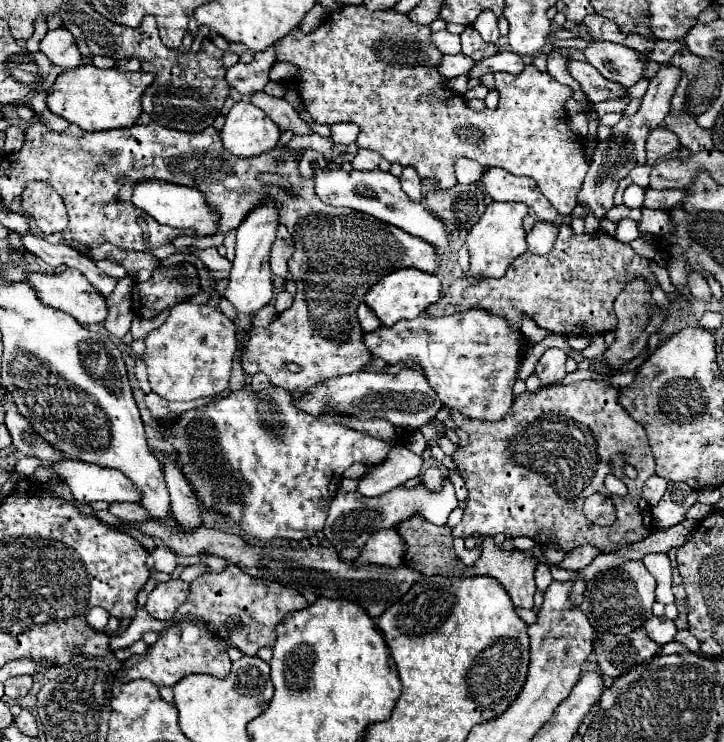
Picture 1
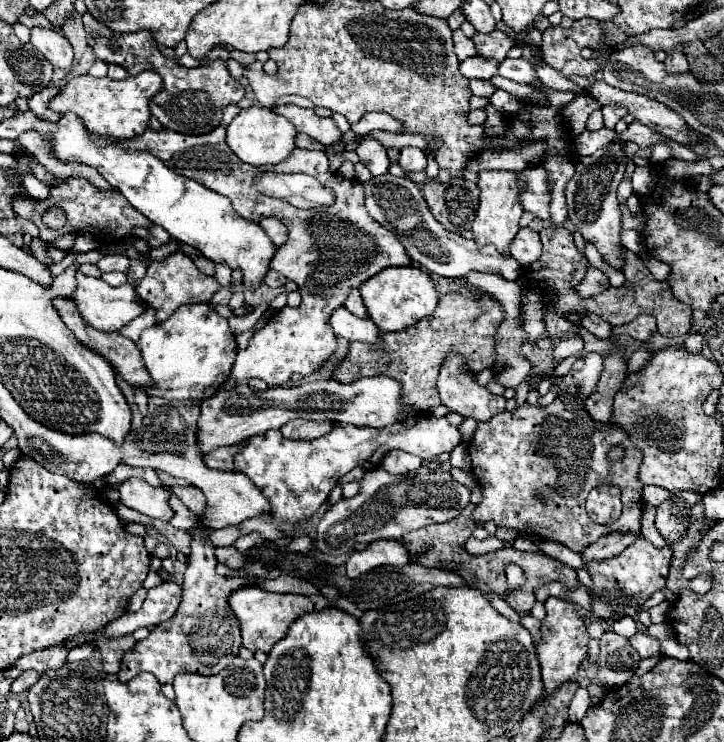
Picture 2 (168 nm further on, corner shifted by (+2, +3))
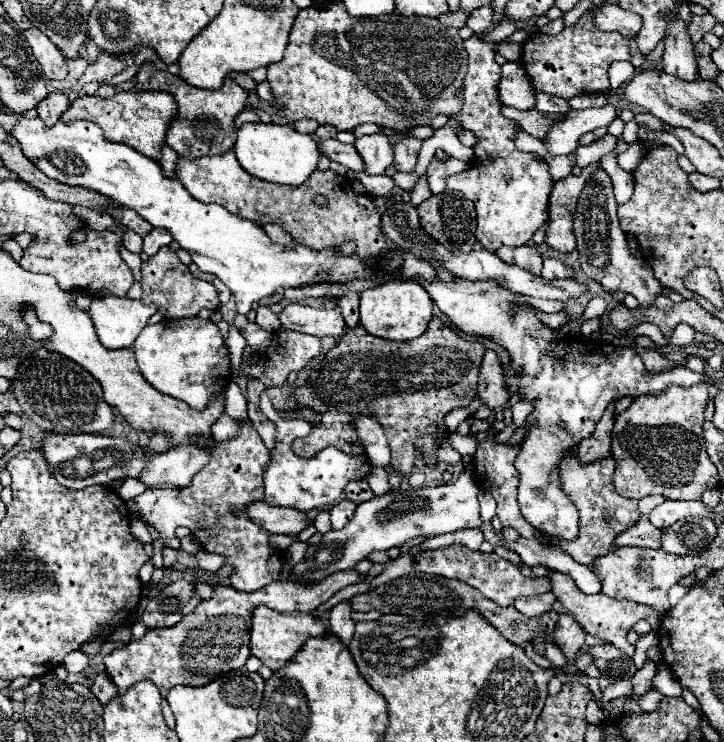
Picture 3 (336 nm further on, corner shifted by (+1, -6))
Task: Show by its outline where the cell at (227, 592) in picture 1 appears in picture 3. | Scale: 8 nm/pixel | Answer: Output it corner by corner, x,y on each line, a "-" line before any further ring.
257,607
253,613
253,627
251,627
251,653
263,661
271,671
283,667
295,653
305,645
309,637
323,637
325,625
321,619
313,617
311,613
279,613
269,607

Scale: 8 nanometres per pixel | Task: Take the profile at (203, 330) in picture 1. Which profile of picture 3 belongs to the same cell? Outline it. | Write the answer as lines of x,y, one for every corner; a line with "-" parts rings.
201,317
163,319
147,325
133,345
139,371
157,391
185,401
191,409
203,411
211,395
221,393
231,381
231,363
225,341
215,323

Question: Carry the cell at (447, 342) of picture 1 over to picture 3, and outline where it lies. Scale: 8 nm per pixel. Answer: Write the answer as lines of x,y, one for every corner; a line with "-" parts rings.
291,303
283,307
279,313
279,321
285,329
309,333
315,337
335,337
343,339
345,323
339,315
339,309
313,309
299,303

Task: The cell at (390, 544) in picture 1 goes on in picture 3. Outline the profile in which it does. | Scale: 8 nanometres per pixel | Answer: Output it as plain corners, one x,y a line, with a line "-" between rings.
343,601
335,605
329,613
329,633
335,635
341,643
349,645
355,633
355,621
351,619
351,607
349,601

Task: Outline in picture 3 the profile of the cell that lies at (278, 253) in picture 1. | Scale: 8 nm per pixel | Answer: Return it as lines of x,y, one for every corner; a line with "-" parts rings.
263,225
263,231
269,235
271,241
275,241
279,245
289,245
293,241
291,235
283,227
279,227
279,225

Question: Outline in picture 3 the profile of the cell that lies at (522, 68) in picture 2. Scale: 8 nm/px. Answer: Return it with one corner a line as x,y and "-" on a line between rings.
537,91
535,97
537,97
537,105
535,105
537,111
565,115
571,109
569,103
565,99
561,99
561,97
553,97
553,95
547,95
547,93
541,93
541,91

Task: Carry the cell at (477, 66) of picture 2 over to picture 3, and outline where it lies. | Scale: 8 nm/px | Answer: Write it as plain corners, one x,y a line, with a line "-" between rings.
507,61
503,67
503,77
499,81
499,97
505,105
515,109
533,109
535,107
535,93
533,87
527,83
525,71
521,63

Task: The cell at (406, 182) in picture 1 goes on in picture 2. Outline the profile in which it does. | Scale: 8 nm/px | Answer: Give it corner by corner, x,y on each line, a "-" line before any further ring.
402,148
402,154
400,154
398,164
402,166
404,174
420,172
420,170
426,168
426,154
420,148

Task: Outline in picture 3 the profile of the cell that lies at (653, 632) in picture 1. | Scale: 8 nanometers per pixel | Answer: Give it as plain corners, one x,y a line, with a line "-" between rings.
647,661
645,667
641,671
637,671
633,675
633,679
631,679
631,687
633,687
631,697
643,697
651,689
653,675
655,675
655,663
653,661

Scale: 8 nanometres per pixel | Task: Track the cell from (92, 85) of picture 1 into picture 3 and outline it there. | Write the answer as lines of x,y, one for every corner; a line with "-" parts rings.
125,91
117,93
111,99
101,99
95,95
85,95
75,99
69,109
63,113
63,121
71,123
75,119
85,119
91,123
97,123
103,131
105,137
115,141
115,143
125,143
139,151
141,155
161,161
161,147
165,145
165,133
171,121
177,115
177,103
173,95
161,93
161,91

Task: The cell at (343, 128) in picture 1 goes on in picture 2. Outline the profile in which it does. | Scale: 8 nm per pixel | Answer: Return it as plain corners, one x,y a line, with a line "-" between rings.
370,112
370,114
364,114
352,128
350,128
354,134
362,136
362,134
368,134
372,130
388,130
388,132
398,132
402,130
400,122
396,122
392,116
388,114
380,114
380,112

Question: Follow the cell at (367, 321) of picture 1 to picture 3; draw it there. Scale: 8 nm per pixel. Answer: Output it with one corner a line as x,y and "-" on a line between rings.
353,291
345,293
343,297
337,299
337,305
341,309
341,315
343,315
347,327
349,329
357,327
359,325
359,293
353,293

